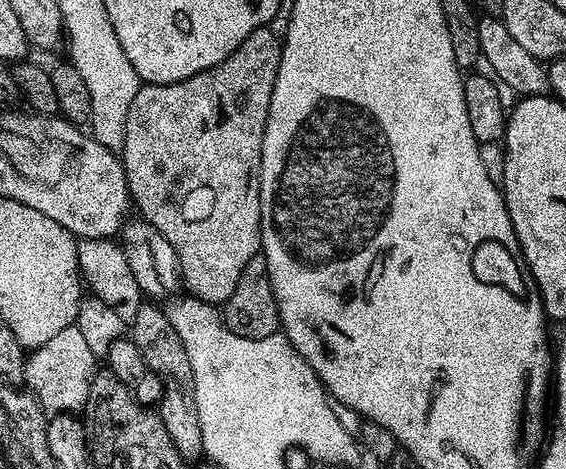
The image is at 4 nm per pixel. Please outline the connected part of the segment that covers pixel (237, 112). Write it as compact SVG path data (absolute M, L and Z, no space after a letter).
M264 27L253 31L249 39L245 39L221 63L213 68L201 71L184 81L178 81L172 85L144 84L137 91L131 106L127 111L125 129L123 131L123 144L121 146L121 160L124 174L127 176L127 192L130 200L135 200L139 208L138 216L147 221L169 243L169 247L175 253L175 263L179 270L182 288L188 289L192 298L205 301L212 307L222 306L233 293L233 287L237 285L237 279L245 271L250 261L256 260L259 249L259 156L261 155L261 143L263 142L263 128L267 122L267 108L271 102L271 91L275 86L275 76L279 70L279 57L283 54L280 38L274 37L270 28Z

